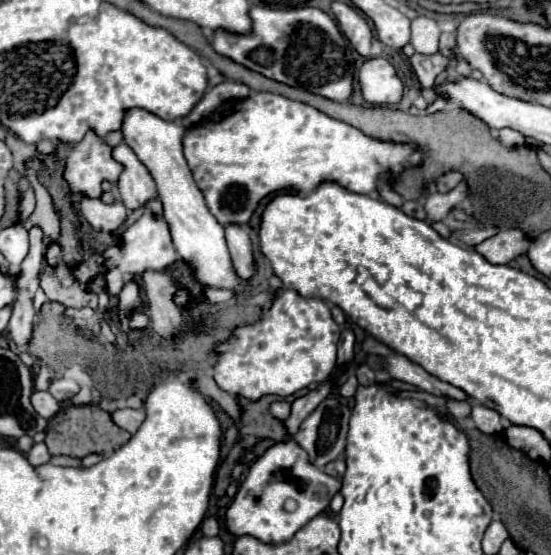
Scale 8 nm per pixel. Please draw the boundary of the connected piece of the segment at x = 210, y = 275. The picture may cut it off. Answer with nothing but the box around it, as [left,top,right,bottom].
[120,108,240,288]

